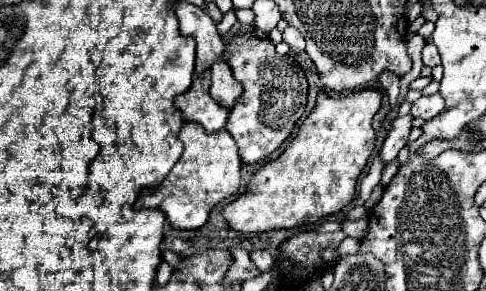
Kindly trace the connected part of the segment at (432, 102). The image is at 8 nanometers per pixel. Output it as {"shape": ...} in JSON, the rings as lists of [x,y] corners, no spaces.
{"shape":[[[441,94],[421,96],[417,102],[413,102],[411,114],[413,114],[415,118],[431,120],[431,118],[435,118],[439,112],[443,112],[443,108],[445,108],[445,100],[441,98]]]}

